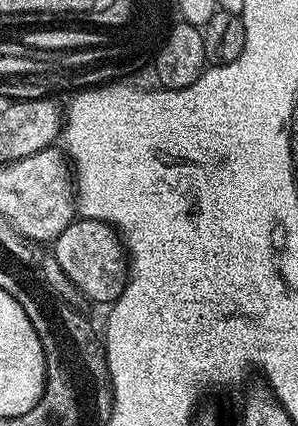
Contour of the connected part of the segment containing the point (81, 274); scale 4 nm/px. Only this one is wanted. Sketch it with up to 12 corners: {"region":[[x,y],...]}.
{"region":[[75,218],[54,248],[79,296],[109,305],[128,263],[113,227]]}

